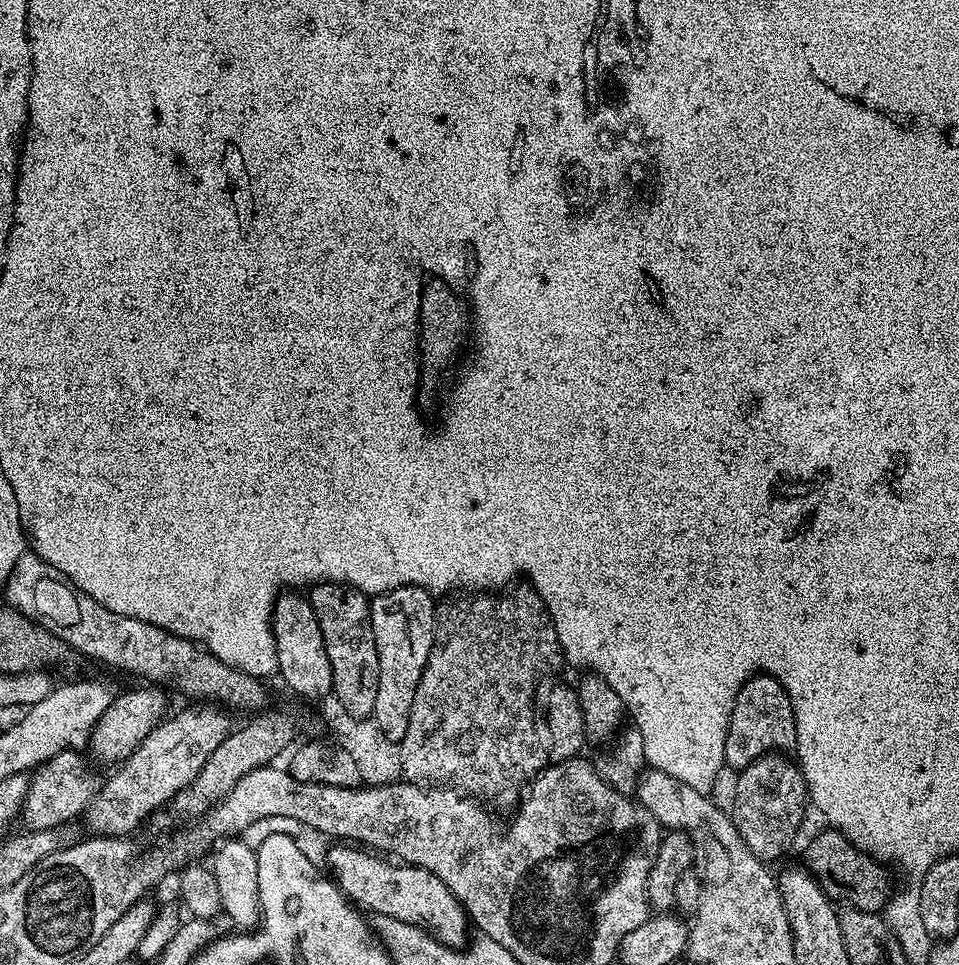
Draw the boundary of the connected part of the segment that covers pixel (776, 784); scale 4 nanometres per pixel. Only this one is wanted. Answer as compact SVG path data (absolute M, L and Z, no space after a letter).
M784 754L760 756L744 768L736 780L736 797L732 800L730 815L742 842L765 862L773 862L792 848L800 823L804 820L804 804L809 803L808 788L804 784L804 773L795 759L787 760Z

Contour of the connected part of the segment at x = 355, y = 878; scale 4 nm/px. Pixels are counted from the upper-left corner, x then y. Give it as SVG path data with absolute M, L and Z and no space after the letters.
M344 842L335 846L337 848L328 852L327 871L345 896L365 913L398 918L398 922L424 928L448 948L463 949L469 943L469 916L450 886L442 882L442 878L430 874L430 870L425 868L413 868L411 864L393 862L360 846L349 846Z

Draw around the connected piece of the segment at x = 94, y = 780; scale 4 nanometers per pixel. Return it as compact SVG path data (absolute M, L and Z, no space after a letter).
M67 751L50 758L31 773L28 793L22 809L23 827L31 831L59 829L67 826L72 819L83 817L84 811L92 803L102 787L102 780L96 777L93 765L79 751Z

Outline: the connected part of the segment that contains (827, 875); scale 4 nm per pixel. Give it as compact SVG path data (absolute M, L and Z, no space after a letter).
M827 831L818 833L805 846L803 867L811 872L812 877L820 884L820 889L837 905L875 913L887 909L888 901L894 895L892 880L887 872L889 869L881 861L875 860L869 852L861 850L841 832Z

